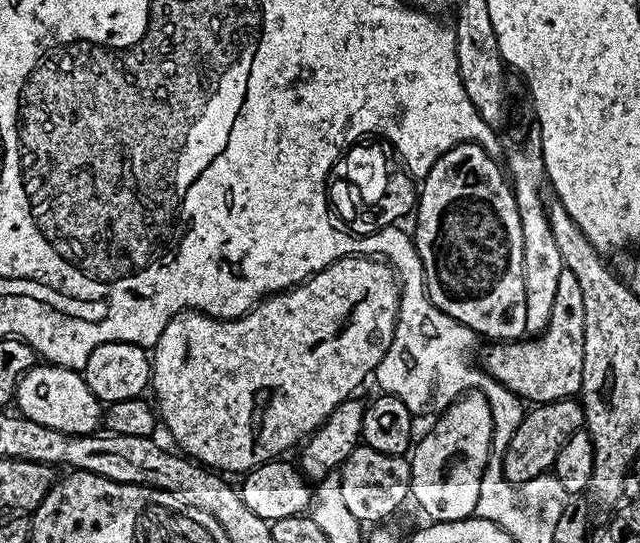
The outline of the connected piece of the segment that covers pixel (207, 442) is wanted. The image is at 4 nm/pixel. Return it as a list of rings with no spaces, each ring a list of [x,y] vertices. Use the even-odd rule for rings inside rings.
[[[343,255],[338,259],[332,260],[329,267],[325,267],[319,273],[312,273],[310,277],[301,285],[293,285],[289,289],[283,290],[281,293],[273,293],[270,297],[264,297],[262,301],[259,302],[255,308],[250,309],[244,317],[236,317],[233,321],[222,321],[216,317],[210,317],[208,313],[201,313],[194,309],[185,309],[182,313],[178,313],[173,319],[169,319],[169,323],[161,331],[159,336],[159,342],[156,343],[153,347],[153,356],[151,357],[151,384],[149,386],[150,392],[153,394],[155,392],[155,397],[153,396],[154,404],[157,406],[157,417],[161,422],[162,428],[163,425],[165,428],[171,432],[171,437],[176,441],[178,448],[182,450],[186,456],[196,460],[201,465],[207,466],[208,469],[214,469],[216,471],[222,471],[224,474],[232,475],[231,473],[239,473],[238,475],[246,474],[248,471],[256,469],[259,465],[264,465],[267,461],[274,461],[276,459],[282,458],[283,453],[286,449],[291,449],[300,444],[304,439],[311,436],[320,425],[326,421],[327,417],[336,409],[337,406],[342,401],[348,400],[352,396],[351,393],[363,380],[370,378],[374,374],[375,368],[381,363],[381,359],[389,351],[389,343],[393,339],[395,334],[395,324],[397,324],[397,315],[399,314],[399,291],[400,284],[398,276],[394,269],[387,264],[386,260],[378,259],[379,261],[374,261],[371,257],[363,257],[364,255]]]

